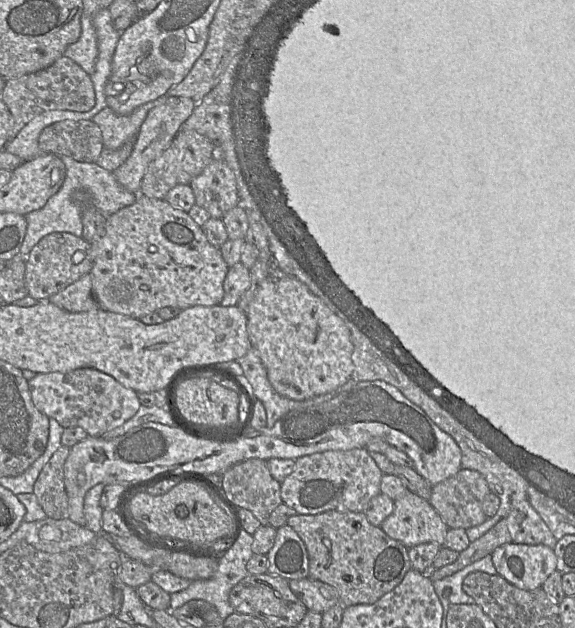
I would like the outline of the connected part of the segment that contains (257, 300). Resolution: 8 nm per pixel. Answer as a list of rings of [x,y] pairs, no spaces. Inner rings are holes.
[[[272,268],[271,273],[260,284],[254,298],[249,303],[247,311],[247,332],[252,348],[258,351],[260,358],[266,368],[268,380],[274,390],[283,397],[292,400],[307,400],[320,395],[328,394],[336,391],[346,384],[354,370],[352,361],[353,343],[351,341],[350,331],[346,324],[331,311],[331,309],[316,295],[312,294],[306,285],[295,277],[289,276],[281,272],[278,268]]]

